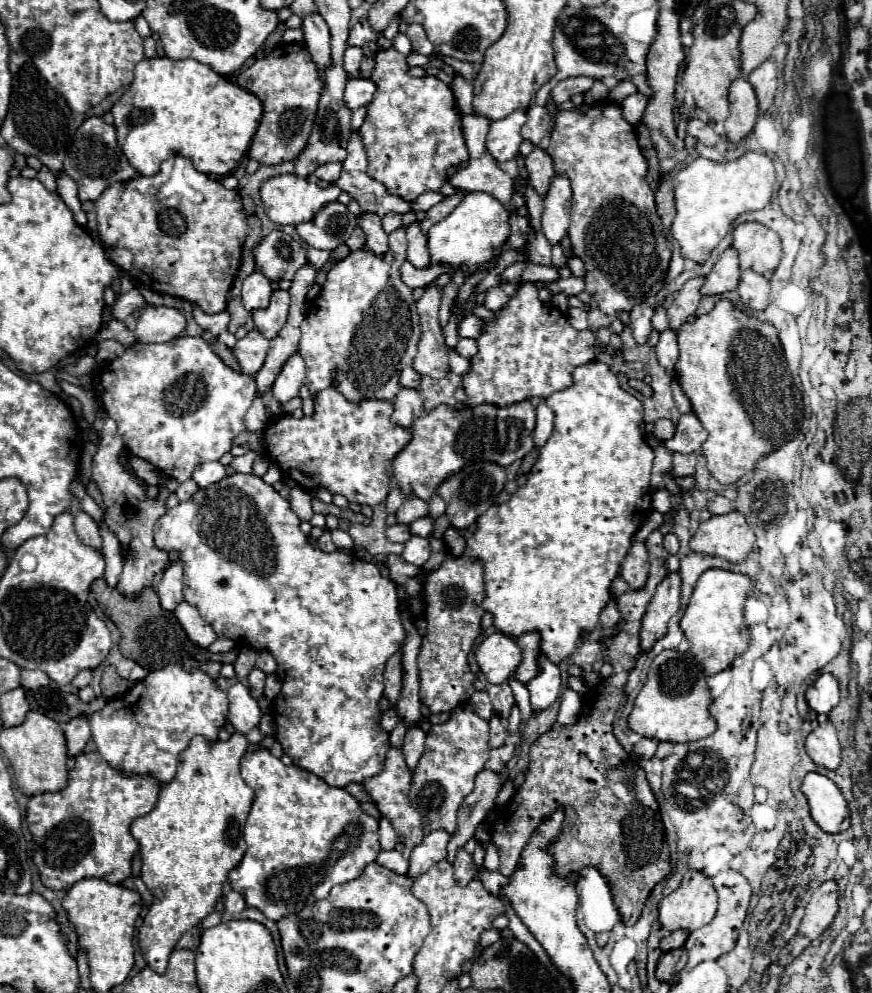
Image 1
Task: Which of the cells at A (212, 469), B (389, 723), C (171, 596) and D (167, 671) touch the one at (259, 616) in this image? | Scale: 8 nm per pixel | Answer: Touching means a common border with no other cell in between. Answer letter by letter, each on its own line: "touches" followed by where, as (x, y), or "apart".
A: touches (214, 483)
B: touches (381, 726)
C: touches (182, 579)
D: apart

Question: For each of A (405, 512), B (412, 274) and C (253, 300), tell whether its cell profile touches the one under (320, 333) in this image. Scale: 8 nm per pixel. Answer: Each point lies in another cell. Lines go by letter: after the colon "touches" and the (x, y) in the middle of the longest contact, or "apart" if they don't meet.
A: apart
B: touches (402, 279)
C: apart

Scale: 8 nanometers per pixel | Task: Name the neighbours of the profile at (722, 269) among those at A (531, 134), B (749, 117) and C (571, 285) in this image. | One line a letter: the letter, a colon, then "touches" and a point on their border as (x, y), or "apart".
A: apart
B: apart
C: apart

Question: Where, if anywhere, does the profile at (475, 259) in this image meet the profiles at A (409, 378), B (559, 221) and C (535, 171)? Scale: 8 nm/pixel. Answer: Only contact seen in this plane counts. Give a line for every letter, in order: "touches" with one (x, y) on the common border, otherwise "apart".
A: apart
B: apart
C: apart

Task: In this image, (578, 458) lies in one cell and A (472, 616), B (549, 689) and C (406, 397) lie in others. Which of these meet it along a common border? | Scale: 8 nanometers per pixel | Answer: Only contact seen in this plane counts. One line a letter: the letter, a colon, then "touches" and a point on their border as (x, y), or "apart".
A: touches (482, 577)
B: touches (549, 660)
C: apart

